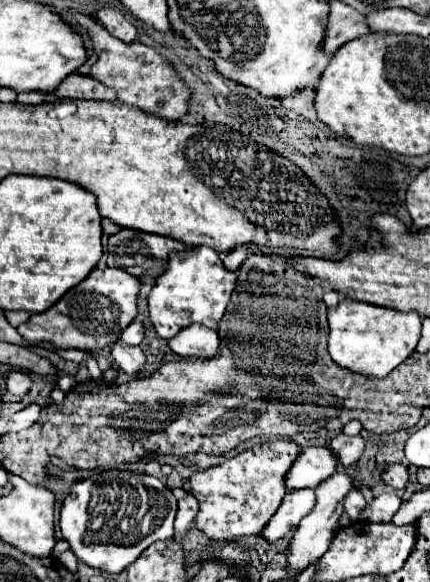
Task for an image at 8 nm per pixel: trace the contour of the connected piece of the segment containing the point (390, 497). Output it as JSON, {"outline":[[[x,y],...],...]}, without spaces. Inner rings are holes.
{"outline":[[[383,493],[377,495],[373,499],[373,503],[369,503],[363,509],[363,519],[371,521],[371,523],[391,523],[393,515],[399,511],[401,507],[401,499],[395,493]]]}

